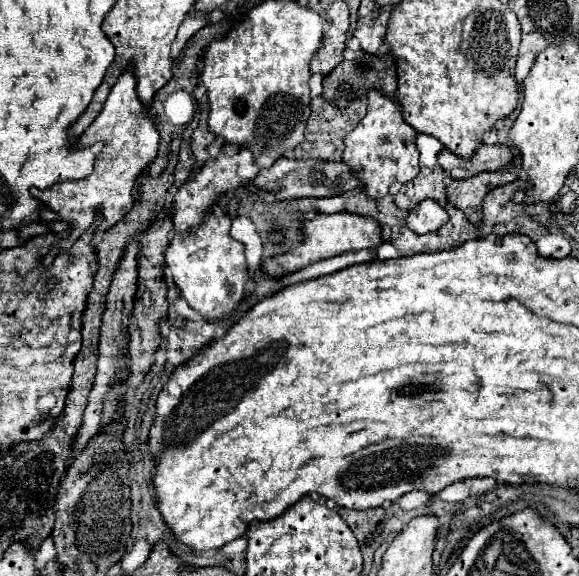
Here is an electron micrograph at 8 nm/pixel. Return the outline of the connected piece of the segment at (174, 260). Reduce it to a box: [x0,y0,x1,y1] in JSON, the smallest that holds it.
[166,212,250,322]

